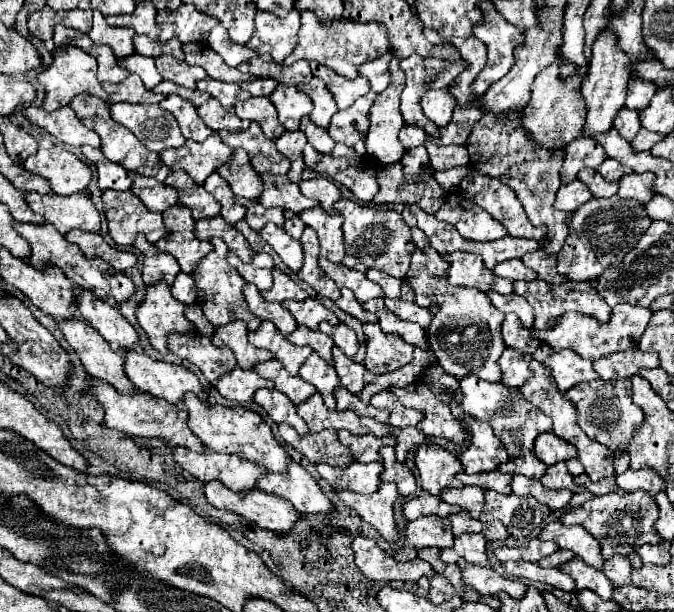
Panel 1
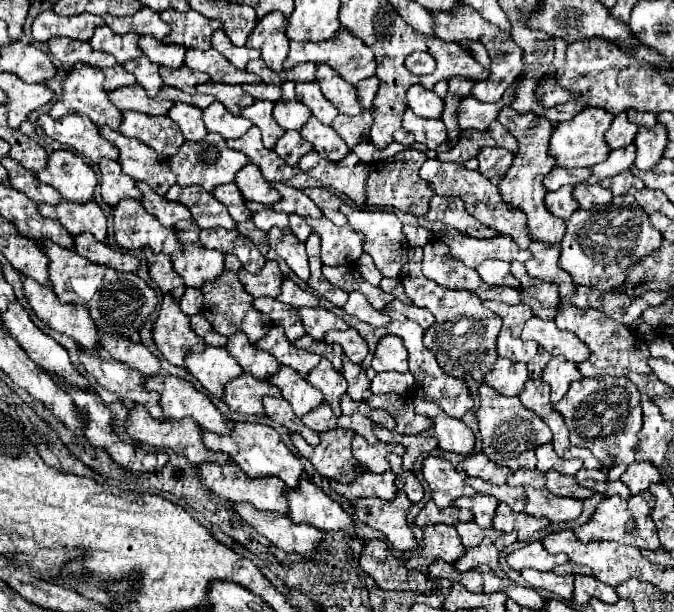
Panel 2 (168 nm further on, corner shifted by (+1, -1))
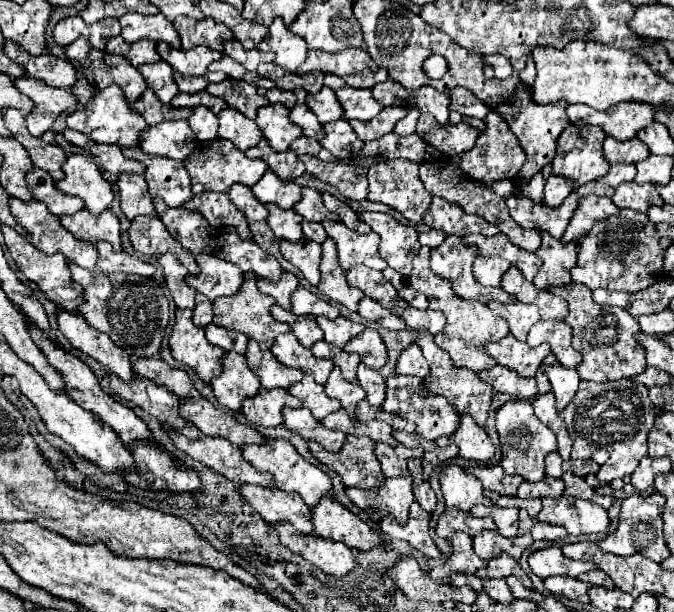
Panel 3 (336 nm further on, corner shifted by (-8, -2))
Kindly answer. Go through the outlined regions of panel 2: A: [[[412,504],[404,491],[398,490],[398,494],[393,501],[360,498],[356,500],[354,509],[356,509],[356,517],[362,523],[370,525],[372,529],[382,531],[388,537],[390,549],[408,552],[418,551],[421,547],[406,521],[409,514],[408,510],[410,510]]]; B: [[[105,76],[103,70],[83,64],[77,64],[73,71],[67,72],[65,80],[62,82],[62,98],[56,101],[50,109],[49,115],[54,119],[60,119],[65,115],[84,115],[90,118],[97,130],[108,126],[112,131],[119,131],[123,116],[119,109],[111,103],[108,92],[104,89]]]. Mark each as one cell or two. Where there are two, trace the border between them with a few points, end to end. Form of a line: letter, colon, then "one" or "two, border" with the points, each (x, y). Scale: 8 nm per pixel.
A: one
B: one

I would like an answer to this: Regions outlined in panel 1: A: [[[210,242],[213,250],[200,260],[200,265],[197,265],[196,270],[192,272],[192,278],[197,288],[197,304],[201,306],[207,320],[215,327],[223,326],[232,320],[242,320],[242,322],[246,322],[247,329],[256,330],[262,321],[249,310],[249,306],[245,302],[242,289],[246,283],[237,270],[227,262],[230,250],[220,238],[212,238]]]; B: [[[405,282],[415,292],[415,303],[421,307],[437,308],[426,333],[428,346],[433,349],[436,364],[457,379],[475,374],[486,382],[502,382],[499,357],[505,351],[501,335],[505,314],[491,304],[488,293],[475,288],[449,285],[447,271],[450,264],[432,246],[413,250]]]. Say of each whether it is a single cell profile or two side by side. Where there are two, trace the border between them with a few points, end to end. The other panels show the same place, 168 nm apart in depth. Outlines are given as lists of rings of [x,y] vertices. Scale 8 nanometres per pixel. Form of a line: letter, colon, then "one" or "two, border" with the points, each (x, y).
A: one
B: one

